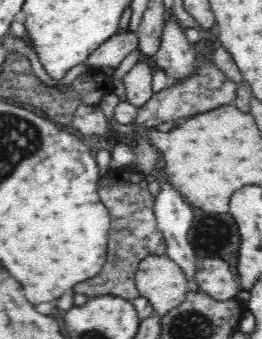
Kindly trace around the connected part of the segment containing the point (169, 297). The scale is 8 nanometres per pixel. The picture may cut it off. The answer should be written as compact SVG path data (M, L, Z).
M147 255L136 272L136 287L139 296L145 298L152 306L155 314L167 316L171 310L185 301L189 291L188 278L182 268L165 255Z

